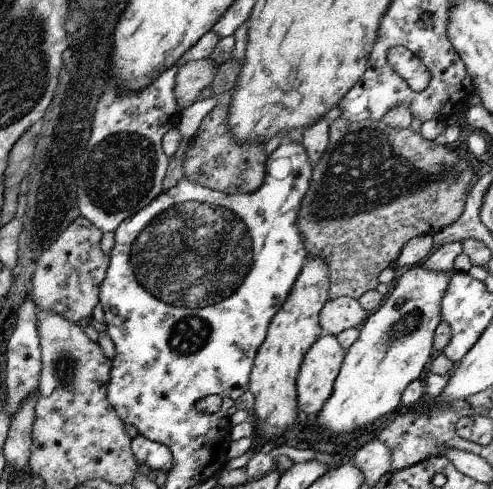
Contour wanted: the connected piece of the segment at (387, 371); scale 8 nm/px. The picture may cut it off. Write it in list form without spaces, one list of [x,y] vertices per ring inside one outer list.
[[[418,264],[408,268],[398,278],[392,294],[388,296],[384,305],[377,308],[374,314],[367,316],[360,325],[359,337],[347,350],[333,386],[332,396],[324,403],[322,410],[313,417],[318,426],[328,428],[337,438],[339,434],[368,426],[387,412],[398,410],[404,389],[410,382],[423,376],[422,372],[430,362],[434,331],[441,321],[441,300],[451,279],[450,274],[451,272],[433,271]]]

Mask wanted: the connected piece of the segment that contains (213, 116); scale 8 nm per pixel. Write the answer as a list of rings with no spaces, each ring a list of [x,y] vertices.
[[[216,105],[201,121],[190,139],[183,158],[183,178],[224,194],[251,193],[264,182],[265,162],[268,159],[264,146],[268,140],[258,137],[253,141],[239,141],[229,129],[229,106]]]

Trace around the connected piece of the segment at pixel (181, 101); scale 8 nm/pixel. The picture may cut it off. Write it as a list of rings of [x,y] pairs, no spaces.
[[[210,58],[188,61],[178,67],[174,94],[180,110],[194,104],[202,90],[211,86],[217,69],[218,65]]]

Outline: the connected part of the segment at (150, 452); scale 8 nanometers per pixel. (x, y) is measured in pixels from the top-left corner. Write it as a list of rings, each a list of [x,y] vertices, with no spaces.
[[[137,435],[131,440],[131,449],[135,459],[140,465],[146,465],[149,469],[158,469],[162,472],[169,472],[173,467],[174,459],[170,449],[163,444]]]

